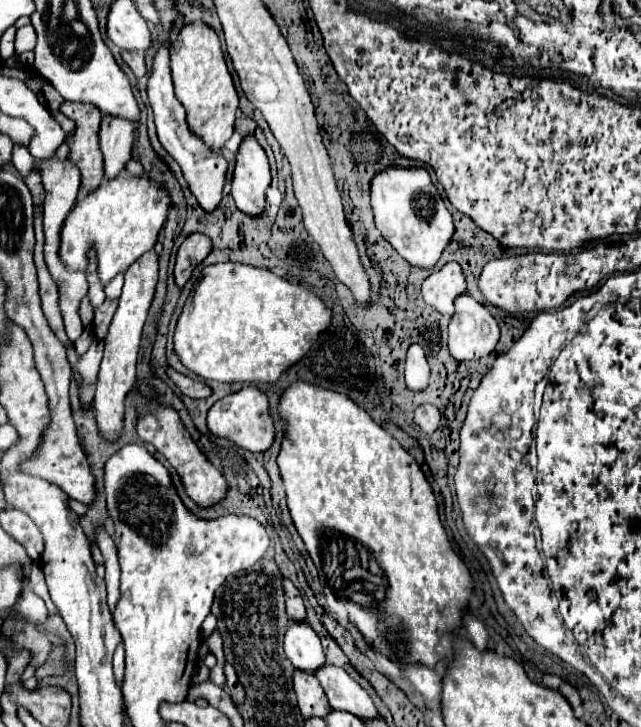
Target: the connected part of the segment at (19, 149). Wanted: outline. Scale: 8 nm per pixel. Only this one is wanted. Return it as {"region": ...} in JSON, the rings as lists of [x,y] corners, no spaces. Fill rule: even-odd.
{"region":[[[19,144],[13,146],[12,162],[23,178],[34,169],[34,158],[27,147]]]}

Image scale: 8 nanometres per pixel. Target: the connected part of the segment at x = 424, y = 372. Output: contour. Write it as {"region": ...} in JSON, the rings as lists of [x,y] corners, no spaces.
{"region":[[[410,344],[406,354],[406,386],[412,390],[422,390],[428,384],[430,368],[420,344]]]}

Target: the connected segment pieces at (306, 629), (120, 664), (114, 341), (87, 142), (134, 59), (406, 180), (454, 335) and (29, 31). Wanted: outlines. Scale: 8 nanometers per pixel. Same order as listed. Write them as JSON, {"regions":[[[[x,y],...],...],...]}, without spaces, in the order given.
{"regions":[[[[288,620],[286,636],[284,636],[284,652],[286,658],[294,664],[294,668],[314,672],[322,664],[326,664],[320,638],[308,624],[308,620]]],[[[120,644],[114,654],[114,678],[120,688],[122,688],[122,674],[124,674],[124,646]]],[[[154,250],[142,254],[124,274],[124,288],[118,300],[118,310],[112,318],[112,324],[104,341],[103,358],[98,372],[98,388],[94,396],[94,410],[100,432],[108,440],[116,440],[122,430],[124,416],[124,398],[132,390],[136,382],[136,358],[140,348],[142,326],[154,296],[154,288],[158,282],[158,254]]],[[[64,102],[60,106],[60,112],[76,122],[74,142],[70,144],[68,160],[78,166],[82,188],[86,192],[94,192],[104,178],[102,152],[98,148],[98,130],[102,114],[92,104],[78,102]]],[[[122,52],[122,60],[132,68],[132,72],[140,78],[146,74],[146,64],[144,64],[144,54],[142,52]]],[[[386,166],[376,172],[370,182],[370,204],[376,218],[376,228],[392,244],[392,248],[412,266],[434,268],[442,250],[452,238],[452,216],[430,180],[428,170],[420,166]]],[[[462,294],[458,296],[458,300],[454,300],[454,316],[450,318],[448,324],[448,348],[456,360],[474,360],[490,354],[498,338],[500,338],[500,328],[480,302],[476,302],[468,294]]],[[[28,24],[24,28],[18,28],[16,32],[16,54],[22,54],[22,52],[28,52],[36,46],[36,32],[34,28]]]]}

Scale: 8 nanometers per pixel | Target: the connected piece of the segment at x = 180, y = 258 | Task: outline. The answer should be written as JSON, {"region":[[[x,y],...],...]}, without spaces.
{"region":[[[190,234],[182,242],[182,246],[178,248],[176,266],[174,266],[174,280],[178,288],[182,288],[188,282],[194,266],[200,264],[210,250],[212,250],[212,242],[204,234]]]}

